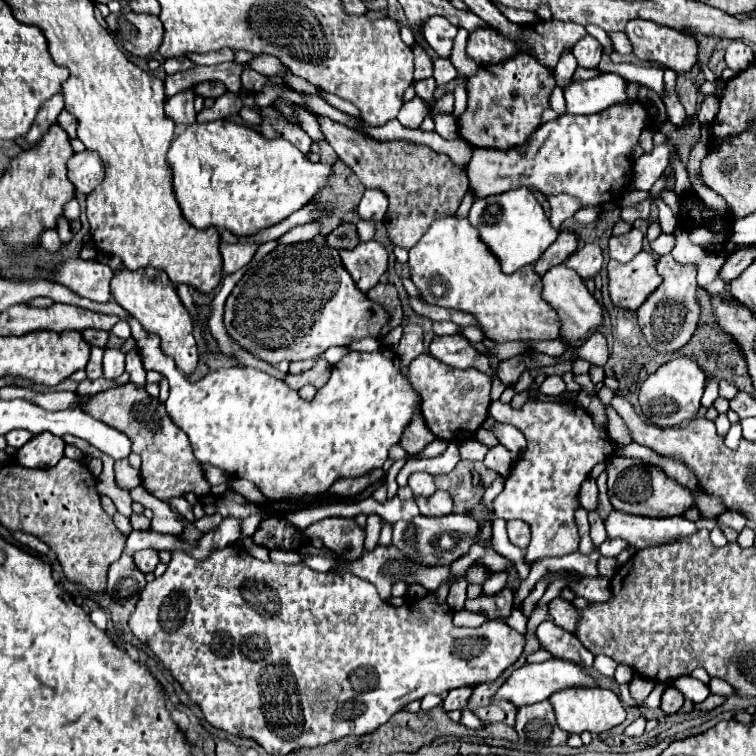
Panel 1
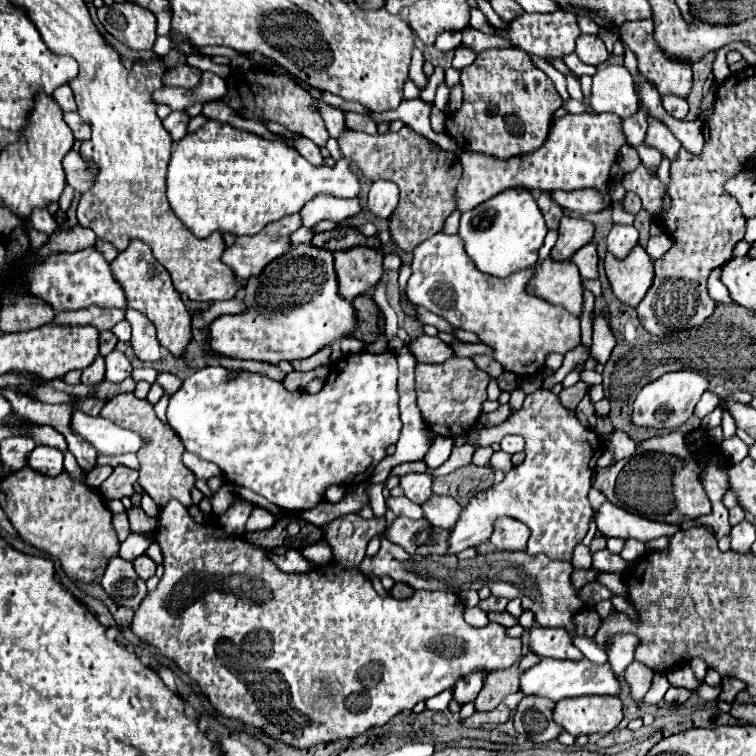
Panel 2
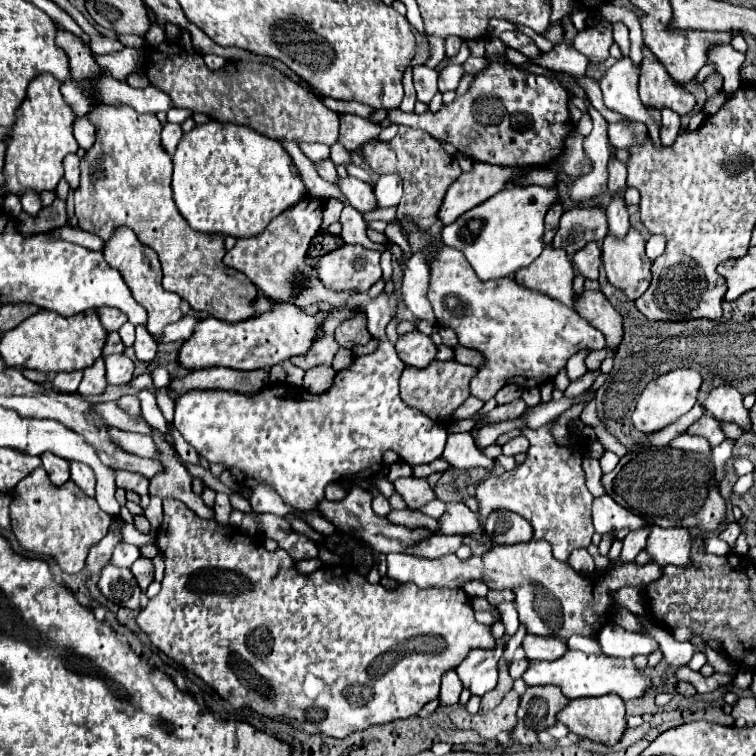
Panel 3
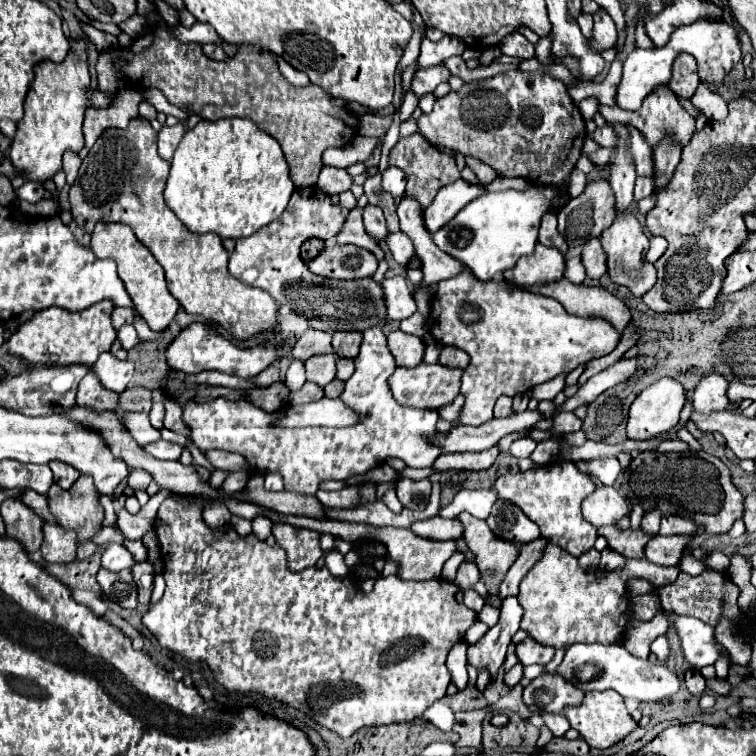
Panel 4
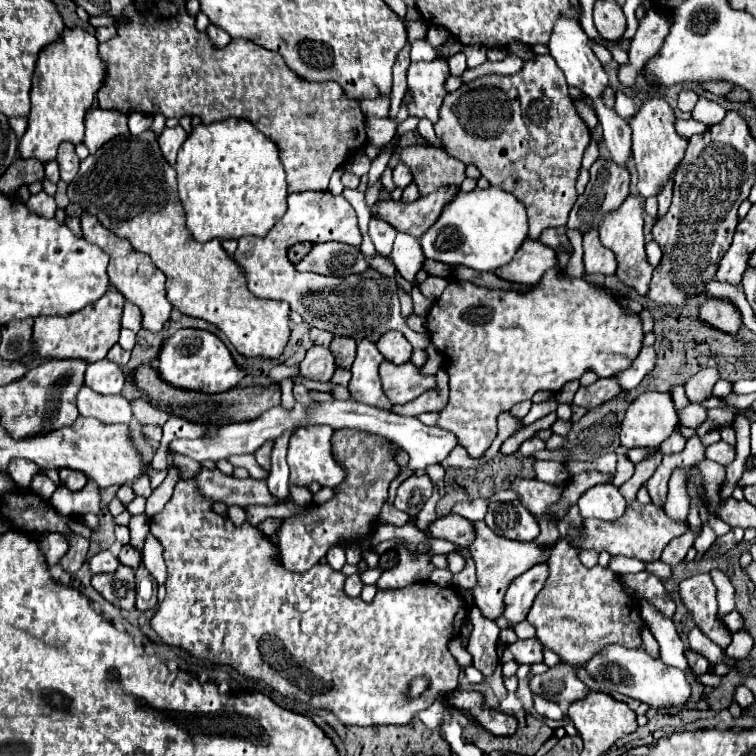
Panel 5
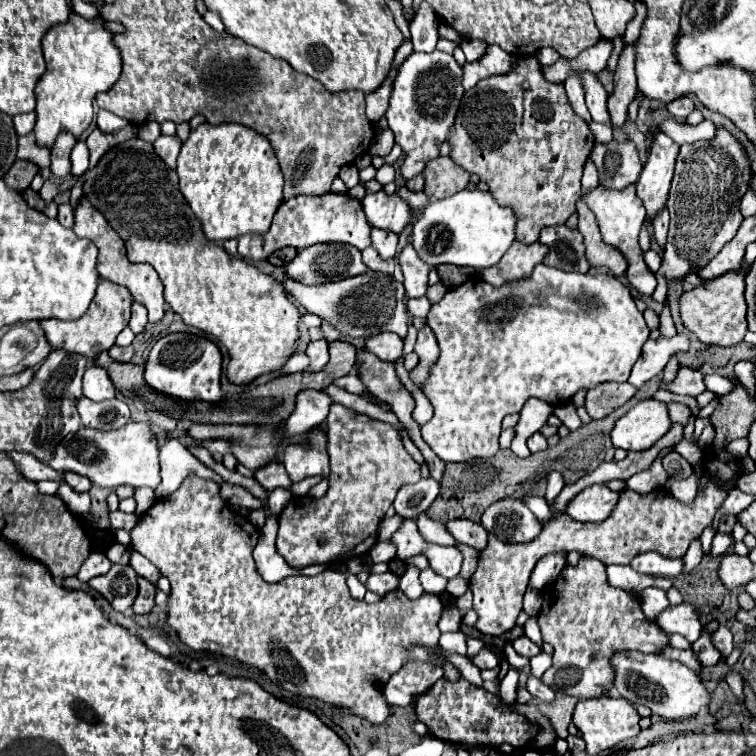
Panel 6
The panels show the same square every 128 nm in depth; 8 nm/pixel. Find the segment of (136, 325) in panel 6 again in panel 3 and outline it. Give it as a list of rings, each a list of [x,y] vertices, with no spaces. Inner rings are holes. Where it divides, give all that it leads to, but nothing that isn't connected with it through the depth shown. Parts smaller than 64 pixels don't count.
[[[98,308],[98,316],[100,316],[100,322],[104,324],[104,328],[108,332],[118,330],[128,320],[126,314],[120,312],[120,310],[116,310],[116,308]]]

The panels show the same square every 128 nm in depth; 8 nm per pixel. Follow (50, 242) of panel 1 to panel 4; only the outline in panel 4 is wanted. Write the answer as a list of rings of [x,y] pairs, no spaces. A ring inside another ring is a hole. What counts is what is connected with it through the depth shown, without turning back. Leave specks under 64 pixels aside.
[[[26,182],[16,190],[16,196],[26,202],[38,202],[44,196],[44,186],[40,182]]]

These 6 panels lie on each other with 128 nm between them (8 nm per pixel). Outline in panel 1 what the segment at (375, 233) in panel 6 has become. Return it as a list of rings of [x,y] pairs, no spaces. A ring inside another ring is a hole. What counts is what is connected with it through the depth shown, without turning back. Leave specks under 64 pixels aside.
[[[216,120],[216,122],[206,122],[206,124],[198,124],[198,122],[196,122],[196,124],[192,124],[192,126],[188,126],[188,128],[186,128],[180,136],[176,136],[176,140],[172,142],[172,146],[170,146],[170,150],[168,150],[168,156],[166,156],[166,162],[168,162],[170,170],[172,170],[172,188],[174,188],[174,196],[176,196],[176,200],[178,200],[178,206],[180,206],[180,210],[182,210],[182,216],[184,216],[194,228],[198,228],[198,230],[206,230],[206,228],[214,226],[214,228],[226,228],[226,230],[230,230],[230,232],[236,234],[236,236],[254,236],[254,234],[258,234],[260,230],[264,230],[264,228],[268,228],[268,226],[274,226],[274,224],[278,224],[280,220],[288,218],[292,212],[296,212],[298,208],[306,206],[322,188],[326,188],[326,186],[328,186],[328,180],[330,180],[330,176],[332,176],[332,166],[322,164],[322,162],[318,162],[318,164],[310,162],[304,154],[300,154],[300,150],[298,150],[296,146],[288,144],[288,140],[280,140],[280,138],[268,140],[268,138],[264,138],[258,130],[252,130],[252,128],[234,124],[234,122],[230,122],[230,120]]]

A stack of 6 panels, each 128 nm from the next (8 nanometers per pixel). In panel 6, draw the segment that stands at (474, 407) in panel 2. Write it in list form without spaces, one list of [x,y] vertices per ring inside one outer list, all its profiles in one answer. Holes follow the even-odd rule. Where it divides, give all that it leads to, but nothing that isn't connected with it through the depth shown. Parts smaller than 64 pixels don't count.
[[[358,350],[358,354],[356,354],[356,370],[358,370],[358,374],[360,374],[360,380],[362,380],[362,384],[368,388],[368,392],[372,394],[372,396],[376,396],[378,400],[382,400],[382,402],[386,402],[388,406],[390,406],[390,410],[398,416],[398,420],[404,424],[404,427],[407,429],[408,436],[412,442],[414,442],[414,446],[422,452],[422,456],[424,456],[424,460],[426,460],[426,466],[430,468],[430,476],[434,478],[434,480],[442,480],[442,472],[444,472],[444,462],[428,448],[428,444],[424,444],[424,440],[422,440],[420,426],[412,419],[412,410],[414,410],[414,398],[412,398],[412,394],[398,382],[398,378],[396,378],[396,374],[394,374],[394,364],[392,362],[384,362],[384,360],[376,360],[376,356],[374,354],[370,354],[368,350]]]

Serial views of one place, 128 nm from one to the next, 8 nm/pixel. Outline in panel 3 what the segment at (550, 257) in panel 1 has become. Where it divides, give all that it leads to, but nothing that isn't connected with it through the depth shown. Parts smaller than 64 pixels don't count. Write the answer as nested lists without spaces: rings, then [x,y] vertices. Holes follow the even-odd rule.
[[[570,208],[560,218],[560,228],[554,236],[554,246],[576,254],[592,240],[604,240],[608,234],[608,218],[602,208]]]

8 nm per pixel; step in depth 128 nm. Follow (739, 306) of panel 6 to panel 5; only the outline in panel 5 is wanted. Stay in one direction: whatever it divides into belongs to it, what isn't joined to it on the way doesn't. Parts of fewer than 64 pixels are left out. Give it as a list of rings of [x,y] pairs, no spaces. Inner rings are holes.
[[[706,300],[698,306],[698,320],[732,336],[742,326],[742,314],[730,300]]]

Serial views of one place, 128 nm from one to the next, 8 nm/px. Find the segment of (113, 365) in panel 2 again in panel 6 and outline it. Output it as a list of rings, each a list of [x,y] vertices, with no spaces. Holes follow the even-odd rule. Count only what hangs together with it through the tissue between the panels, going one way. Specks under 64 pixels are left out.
[[[92,362],[88,364],[84,378],[82,378],[82,390],[84,396],[94,400],[94,402],[102,402],[102,400],[112,400],[116,396],[114,392],[114,384],[110,382],[108,374],[104,368],[94,366]]]

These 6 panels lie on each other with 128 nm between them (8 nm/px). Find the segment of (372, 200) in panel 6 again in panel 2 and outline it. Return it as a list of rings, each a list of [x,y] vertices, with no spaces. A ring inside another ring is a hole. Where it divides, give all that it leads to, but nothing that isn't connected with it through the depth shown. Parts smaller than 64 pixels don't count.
[[[568,114],[554,120],[548,140],[536,152],[514,156],[510,160],[498,160],[480,152],[462,152],[460,162],[464,174],[456,190],[456,210],[468,212],[480,202],[508,190],[508,188],[526,188],[526,190],[582,190],[596,188],[606,190],[610,186],[610,166],[618,156],[618,150],[624,146],[624,136],[620,128],[620,118],[616,114]]]

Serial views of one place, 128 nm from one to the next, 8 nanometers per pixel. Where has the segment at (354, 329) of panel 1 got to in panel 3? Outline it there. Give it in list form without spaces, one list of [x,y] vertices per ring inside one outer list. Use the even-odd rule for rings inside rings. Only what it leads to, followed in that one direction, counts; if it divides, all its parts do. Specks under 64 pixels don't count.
[[[274,302],[274,308],[270,312],[264,312],[256,318],[238,324],[228,324],[216,318],[204,318],[194,328],[194,334],[182,344],[178,352],[178,362],[188,370],[226,366],[250,372],[270,368],[292,356],[306,354],[316,336],[320,334],[322,322],[324,316],[320,312],[302,312],[300,308],[282,302]]]

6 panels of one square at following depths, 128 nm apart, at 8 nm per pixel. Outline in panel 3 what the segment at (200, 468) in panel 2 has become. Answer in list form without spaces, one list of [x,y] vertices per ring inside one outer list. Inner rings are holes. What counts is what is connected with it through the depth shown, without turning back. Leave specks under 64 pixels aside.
[[[170,426],[170,432],[168,432],[174,440],[176,440],[176,450],[180,454],[180,458],[184,462],[190,462],[190,464],[198,464],[198,454],[194,452],[194,448],[178,434],[178,430],[174,430],[174,426]]]

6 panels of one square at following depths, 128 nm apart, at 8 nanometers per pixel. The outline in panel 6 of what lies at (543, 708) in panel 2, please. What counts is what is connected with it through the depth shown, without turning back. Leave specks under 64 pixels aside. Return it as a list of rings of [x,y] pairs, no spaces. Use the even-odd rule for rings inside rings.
[[[582,556],[578,566],[564,566],[558,580],[552,584],[550,590],[544,592],[544,606],[538,614],[538,624],[542,630],[544,642],[554,646],[554,662],[552,668],[544,672],[542,682],[550,686],[554,692],[564,692],[568,696],[576,696],[580,700],[584,698],[600,698],[612,690],[612,664],[610,658],[614,652],[626,652],[626,650],[638,650],[644,654],[660,654],[668,646],[668,636],[656,628],[648,618],[644,616],[640,608],[640,600],[636,594],[624,592],[620,588],[612,588],[606,582],[606,566],[598,564],[600,560]]]

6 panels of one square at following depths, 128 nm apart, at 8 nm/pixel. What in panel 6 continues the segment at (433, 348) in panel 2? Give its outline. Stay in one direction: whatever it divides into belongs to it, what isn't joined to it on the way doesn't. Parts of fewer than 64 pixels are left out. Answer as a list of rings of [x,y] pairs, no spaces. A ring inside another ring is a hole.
[[[392,332],[370,336],[366,340],[366,350],[386,362],[394,362],[402,354],[402,346],[404,346],[404,342]]]

